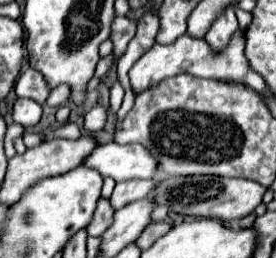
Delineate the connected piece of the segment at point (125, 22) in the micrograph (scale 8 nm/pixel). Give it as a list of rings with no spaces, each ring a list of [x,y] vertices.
[[[116,17],[112,23],[112,43],[114,43],[114,53],[116,59],[126,51],[130,39],[136,35],[136,23],[130,17]]]

